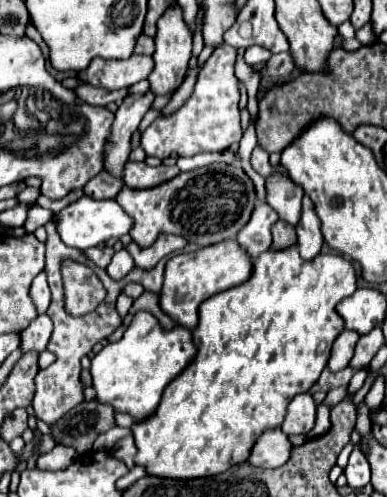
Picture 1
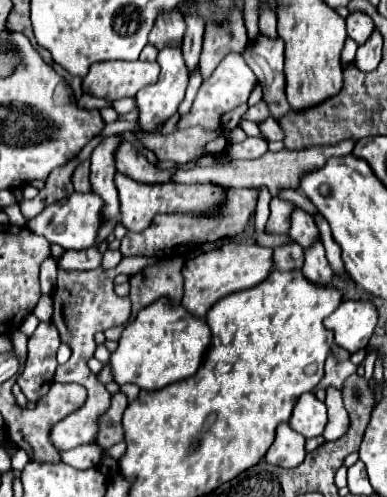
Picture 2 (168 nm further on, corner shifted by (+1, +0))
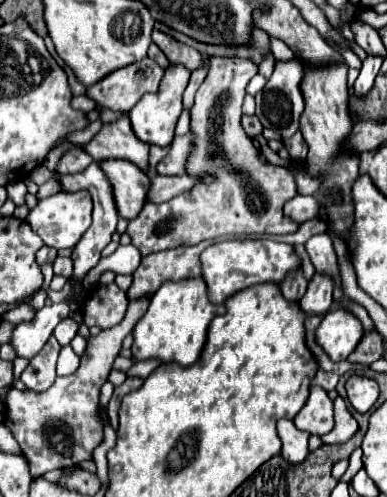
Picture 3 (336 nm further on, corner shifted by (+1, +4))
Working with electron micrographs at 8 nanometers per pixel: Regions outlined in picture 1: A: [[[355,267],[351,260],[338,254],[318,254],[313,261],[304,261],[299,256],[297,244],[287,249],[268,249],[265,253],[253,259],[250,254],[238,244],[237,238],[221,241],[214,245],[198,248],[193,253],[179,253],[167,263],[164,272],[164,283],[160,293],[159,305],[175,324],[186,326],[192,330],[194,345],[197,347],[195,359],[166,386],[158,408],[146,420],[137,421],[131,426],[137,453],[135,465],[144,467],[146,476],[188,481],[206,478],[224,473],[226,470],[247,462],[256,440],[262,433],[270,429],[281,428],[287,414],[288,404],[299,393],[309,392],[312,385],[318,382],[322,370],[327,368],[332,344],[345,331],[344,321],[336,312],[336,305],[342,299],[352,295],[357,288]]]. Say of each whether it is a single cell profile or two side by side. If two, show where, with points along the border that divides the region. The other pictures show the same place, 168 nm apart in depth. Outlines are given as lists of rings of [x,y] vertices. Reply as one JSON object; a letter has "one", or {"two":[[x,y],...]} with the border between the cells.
{"A":{"two":[[253,259],[251,274],[243,282],[212,294],[199,306],[198,322],[193,330]]}}

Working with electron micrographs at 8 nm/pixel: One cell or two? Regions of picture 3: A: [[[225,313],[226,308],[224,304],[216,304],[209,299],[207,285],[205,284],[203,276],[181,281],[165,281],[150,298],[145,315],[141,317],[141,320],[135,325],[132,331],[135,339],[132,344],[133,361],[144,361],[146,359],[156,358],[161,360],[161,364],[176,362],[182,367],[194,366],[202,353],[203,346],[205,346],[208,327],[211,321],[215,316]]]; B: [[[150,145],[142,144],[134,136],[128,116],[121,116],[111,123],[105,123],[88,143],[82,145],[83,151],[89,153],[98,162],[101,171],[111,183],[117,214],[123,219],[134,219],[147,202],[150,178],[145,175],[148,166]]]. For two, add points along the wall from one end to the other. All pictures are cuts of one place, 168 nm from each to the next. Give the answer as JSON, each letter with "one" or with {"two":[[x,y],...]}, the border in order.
{"A":"one","B":{"two":[[98,162],[108,158],[127,158],[143,170]]}}

